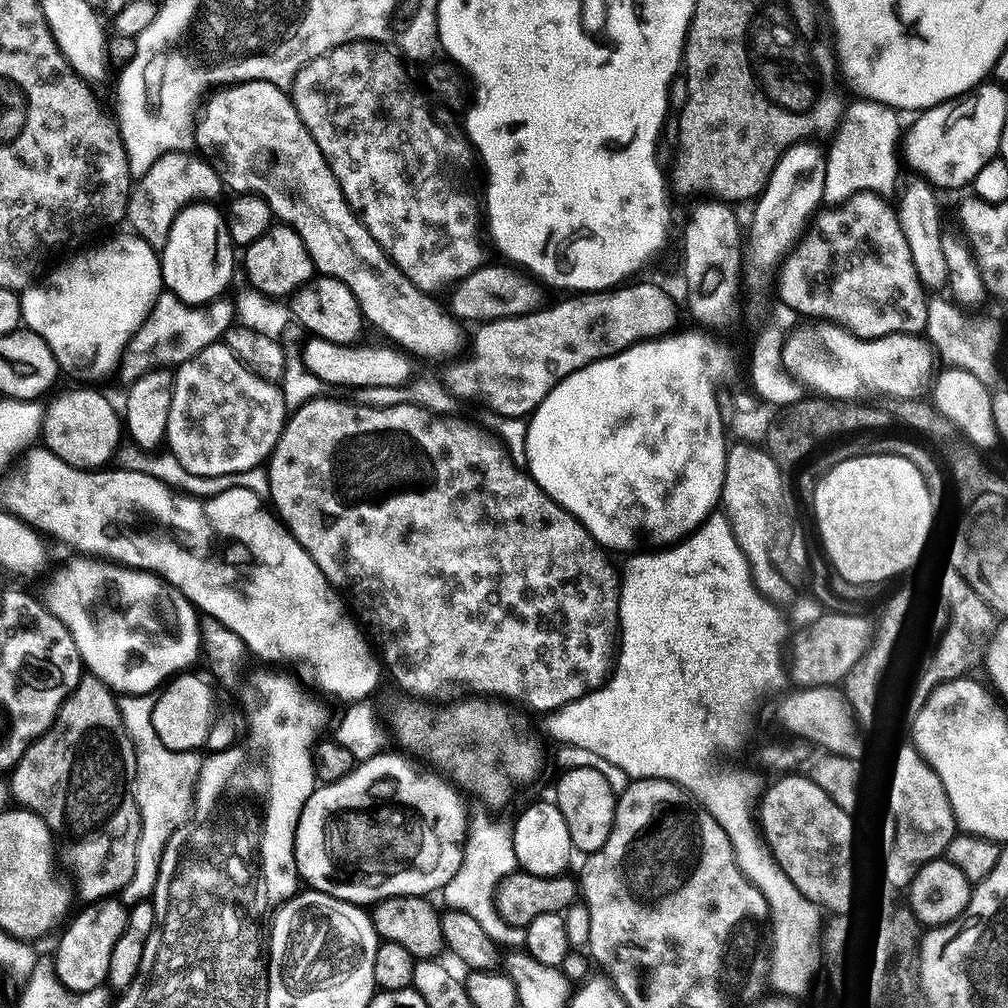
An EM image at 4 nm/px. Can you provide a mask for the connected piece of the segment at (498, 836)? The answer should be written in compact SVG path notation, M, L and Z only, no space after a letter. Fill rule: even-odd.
M506 827L498 832L482 832L478 838L467 839L464 844L463 858L453 878L442 890L446 905L451 911L464 912L474 918L478 926L490 935L492 941L505 948L520 948L525 945L524 928L513 928L505 922L495 908L496 885L504 877L517 869L516 855L511 829Z

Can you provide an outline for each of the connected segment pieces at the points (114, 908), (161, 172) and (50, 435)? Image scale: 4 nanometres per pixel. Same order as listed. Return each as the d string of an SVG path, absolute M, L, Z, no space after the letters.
M105 898L93 900L73 918L67 921L68 929L60 936L56 944L56 977L71 992L85 992L101 987L108 979L110 954L114 950L114 942L122 938L128 921L128 908L119 899Z
M167 152L158 157L154 162L154 166L150 166L150 170L146 170L146 174L142 174L132 185L132 193L128 195L128 214L126 224L129 224L131 231L157 250L162 250L168 241L170 234L170 226L174 222L174 218L181 212L184 207L193 202L203 201L212 192L212 187L217 187L218 177L211 164L199 154L187 152Z
M80 386L84 388L68 388L60 392L52 401L47 401L44 409L44 426L42 429L42 444L53 452L55 459L61 464L69 464L75 468L87 468L89 470L100 470L109 463L108 460L117 455L118 447L122 438L122 416L116 408L100 392L95 392L95 387Z

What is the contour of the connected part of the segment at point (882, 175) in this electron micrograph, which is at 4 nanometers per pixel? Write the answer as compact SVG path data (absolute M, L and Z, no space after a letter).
M863 98L853 99L853 103L845 107L841 115L841 121L833 133L832 146L826 154L827 170L824 183L824 197L827 203L840 203L848 199L856 192L875 192L877 195L888 196L896 184L898 176L898 162L894 154L894 148L898 146L902 124L898 122L899 113L889 107L888 104L879 103L877 100Z

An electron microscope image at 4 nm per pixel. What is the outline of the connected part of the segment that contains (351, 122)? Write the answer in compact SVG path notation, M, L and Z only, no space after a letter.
M353 40L337 48L331 48L326 54L314 58L309 64L304 64L302 70L298 70L298 74L292 79L290 85L290 95L292 105L296 107L300 115L300 121L306 126L306 130L310 130L314 142L318 142L318 150L322 150L330 170L342 190L344 201L350 205L353 212L359 215L366 230L370 230L374 242L378 242L378 246L382 246L382 250L388 255L389 260L398 266L398 270L402 270L402 274L406 274L406 278L410 278L410 282L414 282L414 286L418 286L429 294L436 294L439 293L439 288L446 287L445 289L447 289L449 286L465 280L475 268L481 267L486 260L484 248L480 245L482 212L481 209L480 212L476 209L478 196L475 196L467 188L468 171L472 168L472 160L474 164L474 149L459 131L457 131L458 133L448 132L447 126L440 124L438 117L432 116L427 102L424 101L425 93L420 88L421 93L416 89L416 84L412 81L407 66L388 48L391 47L380 42L366 40Z

